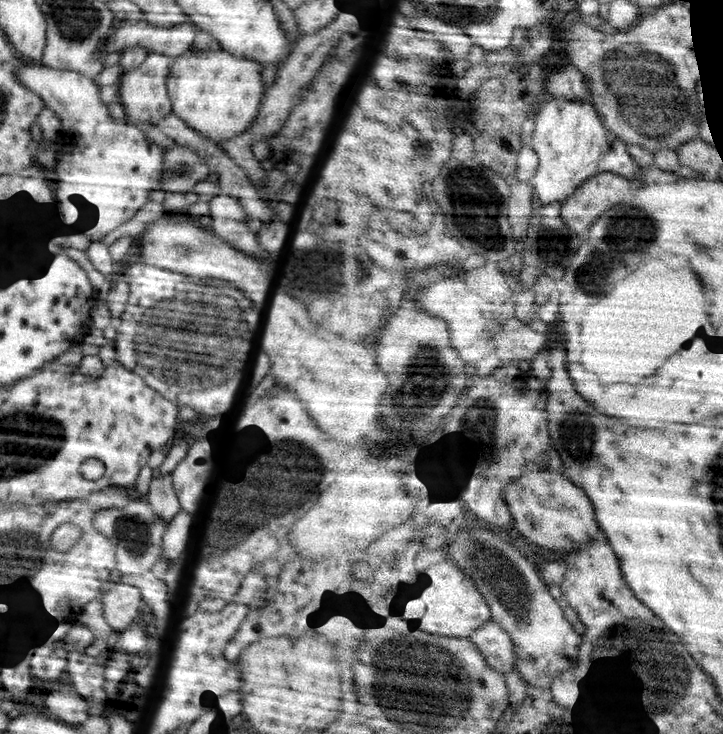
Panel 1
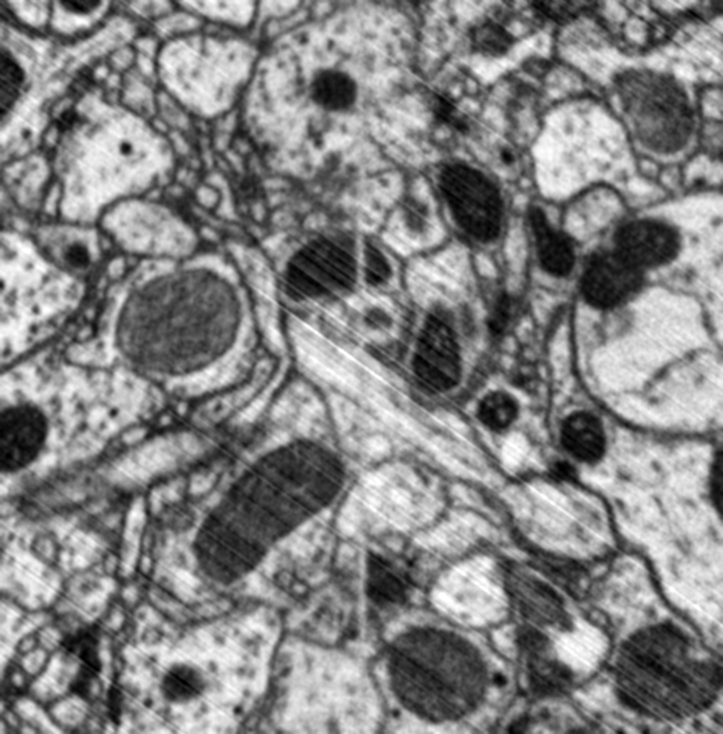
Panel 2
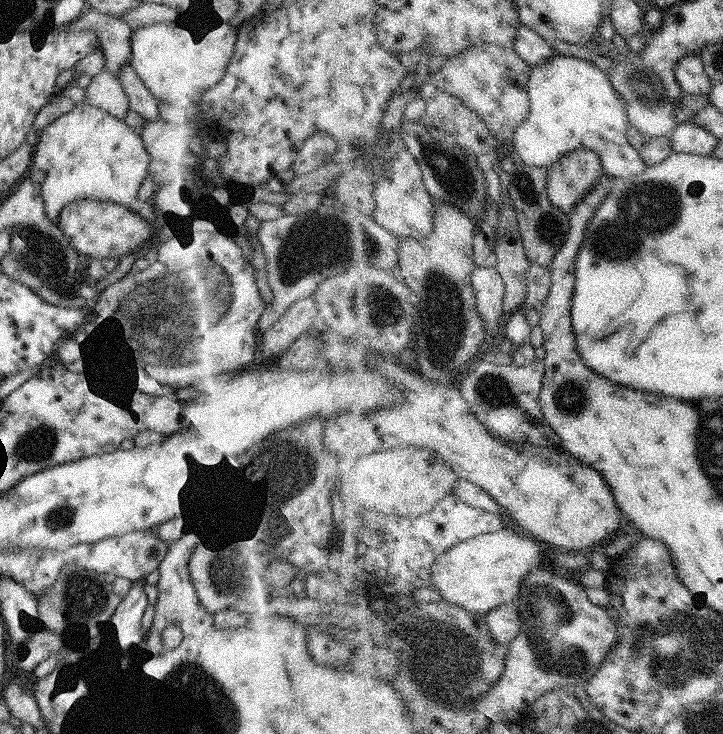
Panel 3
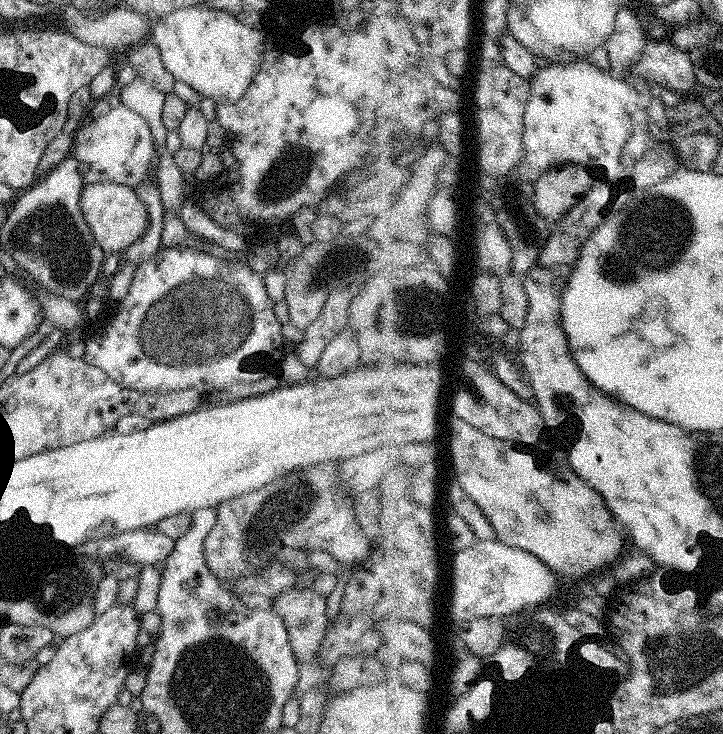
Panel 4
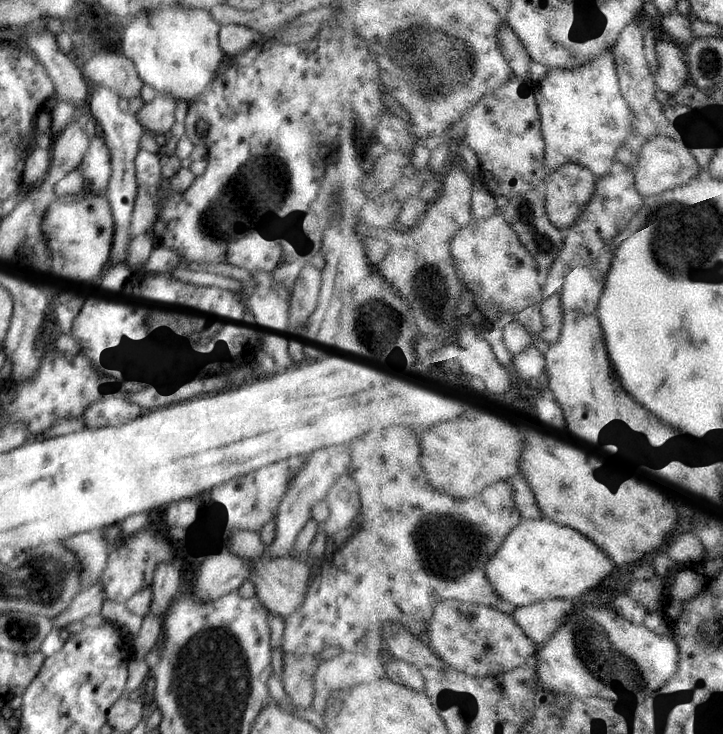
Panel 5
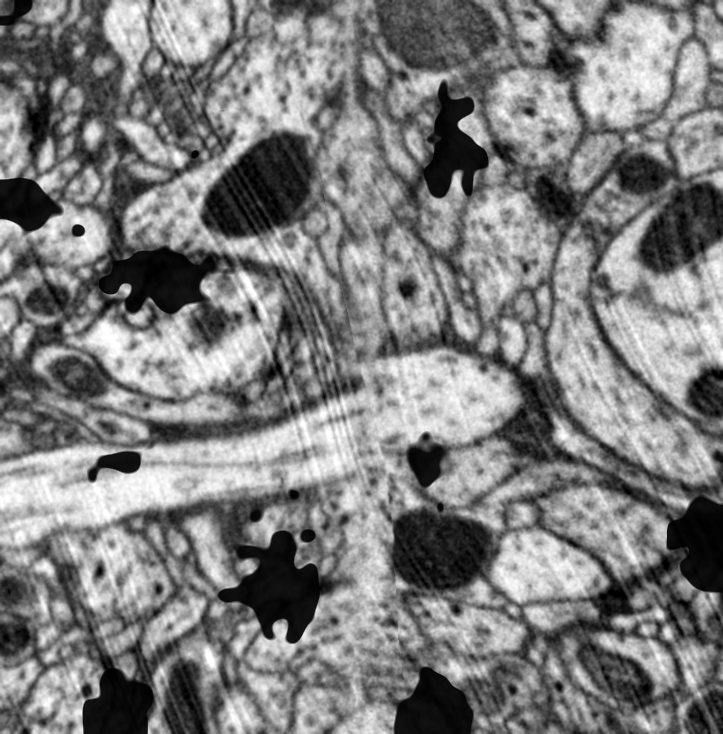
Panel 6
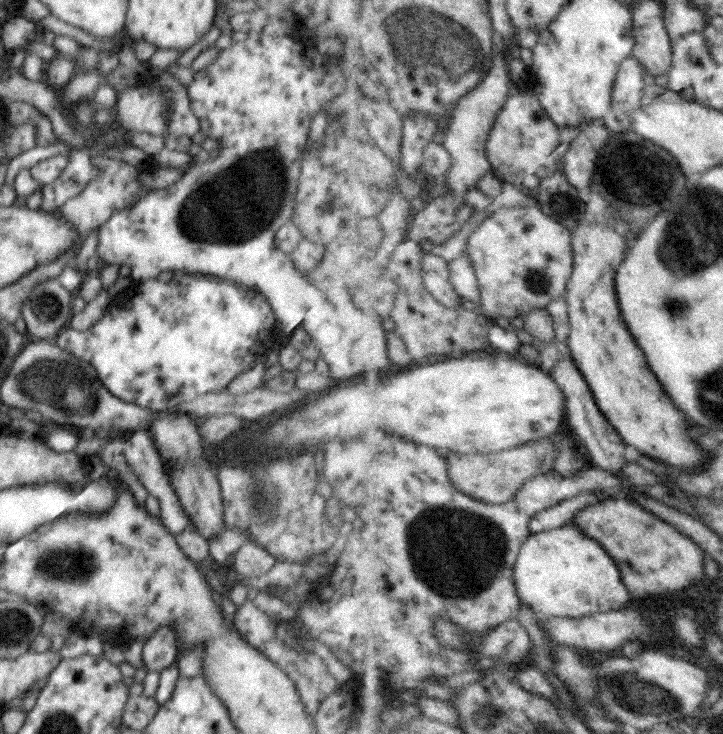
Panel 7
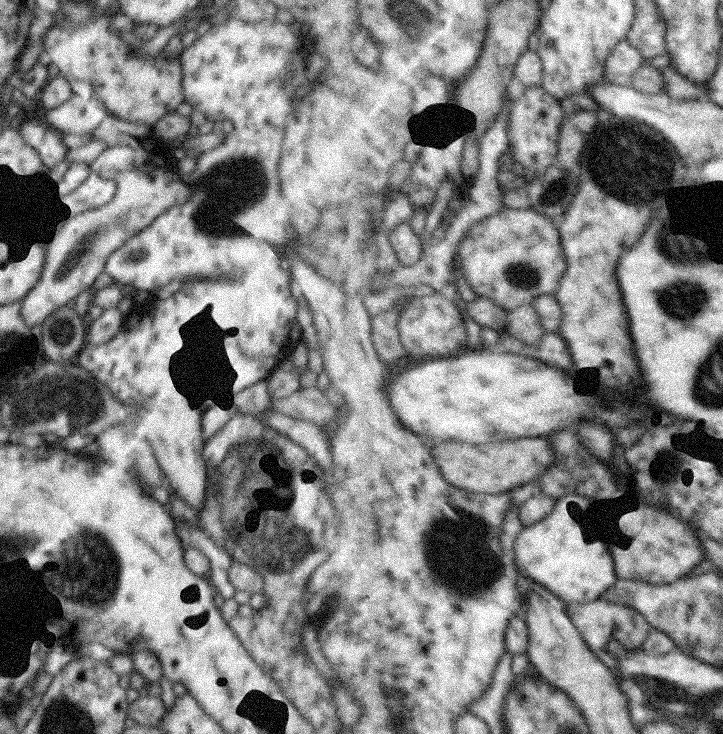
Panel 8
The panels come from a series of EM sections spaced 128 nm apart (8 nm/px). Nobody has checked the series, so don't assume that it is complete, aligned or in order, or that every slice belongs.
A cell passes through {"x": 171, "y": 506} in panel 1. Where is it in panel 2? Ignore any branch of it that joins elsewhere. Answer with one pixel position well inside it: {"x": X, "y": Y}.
{"x": 136, "y": 519}

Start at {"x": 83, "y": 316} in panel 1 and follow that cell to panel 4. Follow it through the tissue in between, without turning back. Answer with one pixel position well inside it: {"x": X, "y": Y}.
{"x": 11, "y": 314}

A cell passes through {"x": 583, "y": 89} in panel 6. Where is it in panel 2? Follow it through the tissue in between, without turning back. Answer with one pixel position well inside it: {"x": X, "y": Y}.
{"x": 584, "y": 144}

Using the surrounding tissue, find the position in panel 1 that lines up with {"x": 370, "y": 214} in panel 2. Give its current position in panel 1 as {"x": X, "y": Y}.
{"x": 358, "y": 214}

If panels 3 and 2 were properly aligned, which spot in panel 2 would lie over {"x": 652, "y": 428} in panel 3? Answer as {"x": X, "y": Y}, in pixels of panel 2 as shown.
{"x": 663, "y": 457}

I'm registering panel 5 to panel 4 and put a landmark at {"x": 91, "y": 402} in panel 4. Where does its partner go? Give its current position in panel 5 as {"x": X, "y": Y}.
{"x": 80, "y": 387}

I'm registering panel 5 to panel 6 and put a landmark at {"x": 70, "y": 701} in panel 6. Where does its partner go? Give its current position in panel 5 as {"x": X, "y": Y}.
{"x": 79, "y": 691}

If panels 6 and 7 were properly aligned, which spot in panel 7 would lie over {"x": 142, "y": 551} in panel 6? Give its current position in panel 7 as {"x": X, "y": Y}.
{"x": 149, "y": 545}

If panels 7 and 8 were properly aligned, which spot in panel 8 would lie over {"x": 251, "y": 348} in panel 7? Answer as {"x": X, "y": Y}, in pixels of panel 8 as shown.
{"x": 275, "y": 334}

